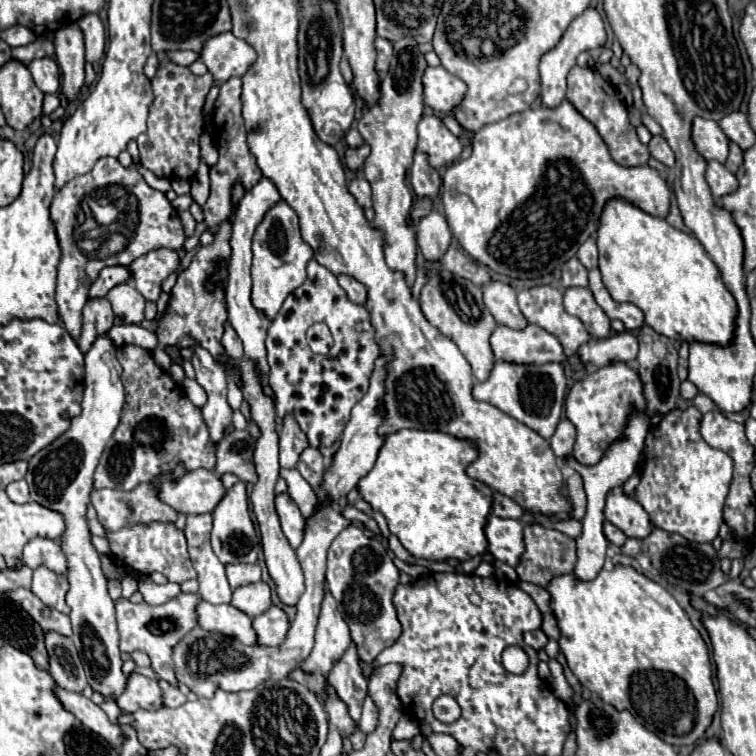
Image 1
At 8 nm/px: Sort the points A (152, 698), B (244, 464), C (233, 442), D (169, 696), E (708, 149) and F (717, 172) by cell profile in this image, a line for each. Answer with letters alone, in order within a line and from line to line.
A
B C
D
E
F

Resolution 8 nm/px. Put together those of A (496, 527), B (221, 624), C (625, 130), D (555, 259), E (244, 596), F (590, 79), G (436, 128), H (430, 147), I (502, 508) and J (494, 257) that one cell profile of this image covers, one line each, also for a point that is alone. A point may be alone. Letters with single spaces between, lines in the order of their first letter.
A
B
C F
D J
E
G H
I

